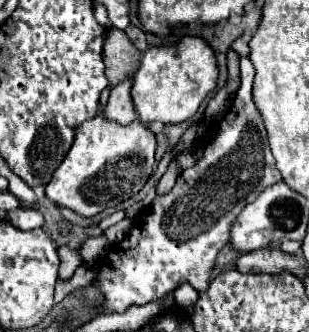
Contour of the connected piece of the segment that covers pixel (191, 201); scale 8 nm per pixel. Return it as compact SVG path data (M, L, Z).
M243 57L241 75L239 75L241 87L235 93L229 111L219 123L217 137L205 147L203 157L191 169L185 169L179 175L175 187L167 195L155 197L153 203L137 215L133 229L125 241L111 245L105 265L103 269L99 269L99 277L95 281L95 285L101 287L107 299L103 307L105 313L121 313L131 305L145 305L149 301L157 301L165 297L167 293L175 291L183 281L189 281L197 291L205 291L209 287L209 271L215 265L217 253L229 243L229 233L237 215L243 211L245 205L255 201L263 189L281 181L281 173L277 171L275 159L269 151L263 121L251 99L253 75L255 75L255 69L249 57Z

